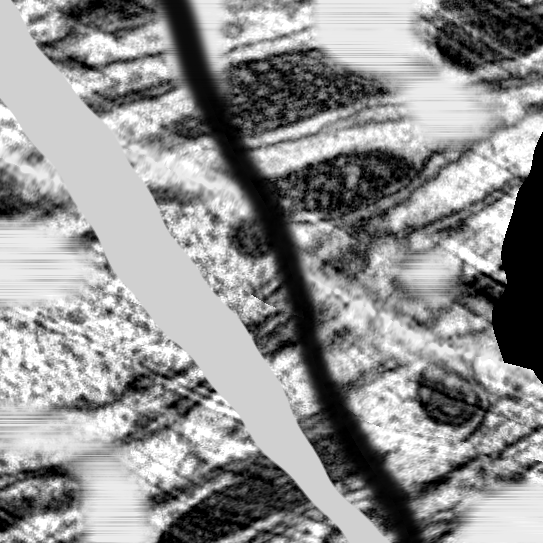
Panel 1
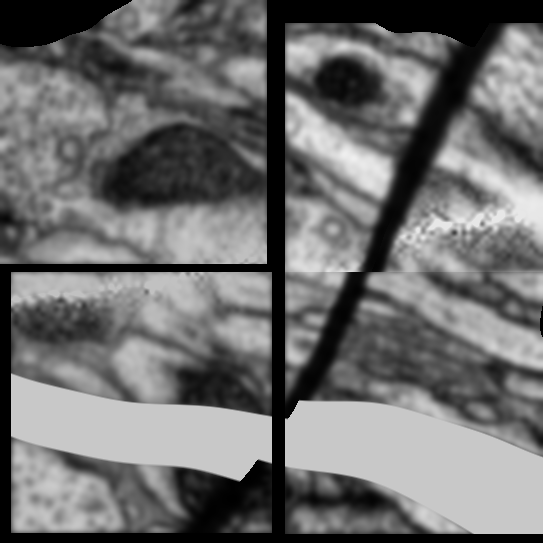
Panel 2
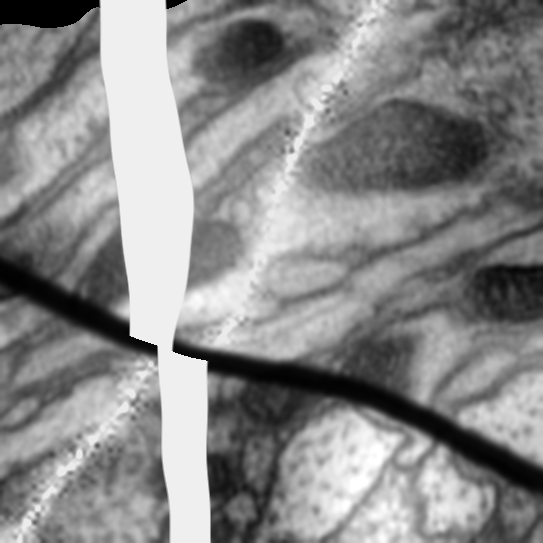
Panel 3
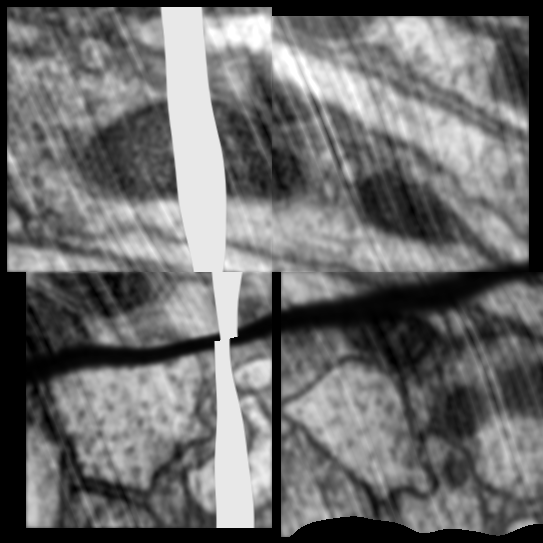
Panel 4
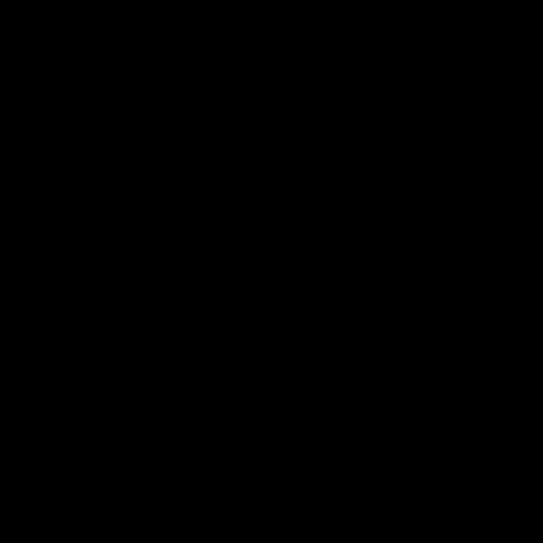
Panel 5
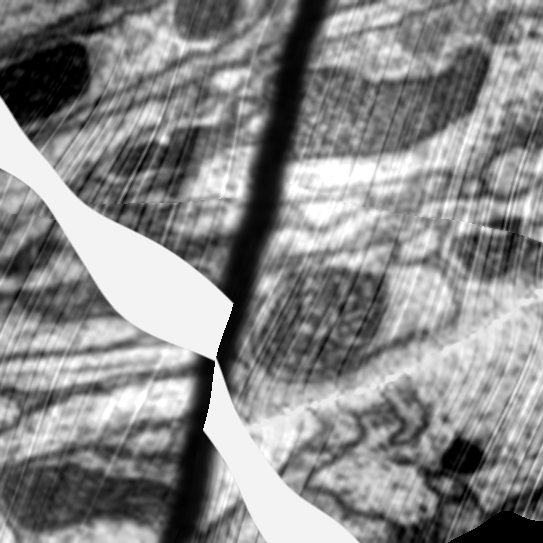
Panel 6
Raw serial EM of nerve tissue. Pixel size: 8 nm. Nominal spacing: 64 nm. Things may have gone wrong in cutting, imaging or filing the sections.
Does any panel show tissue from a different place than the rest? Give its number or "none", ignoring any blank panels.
1

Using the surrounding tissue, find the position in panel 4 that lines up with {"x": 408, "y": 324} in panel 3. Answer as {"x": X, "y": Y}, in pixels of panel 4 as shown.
{"x": 250, "y": 292}

